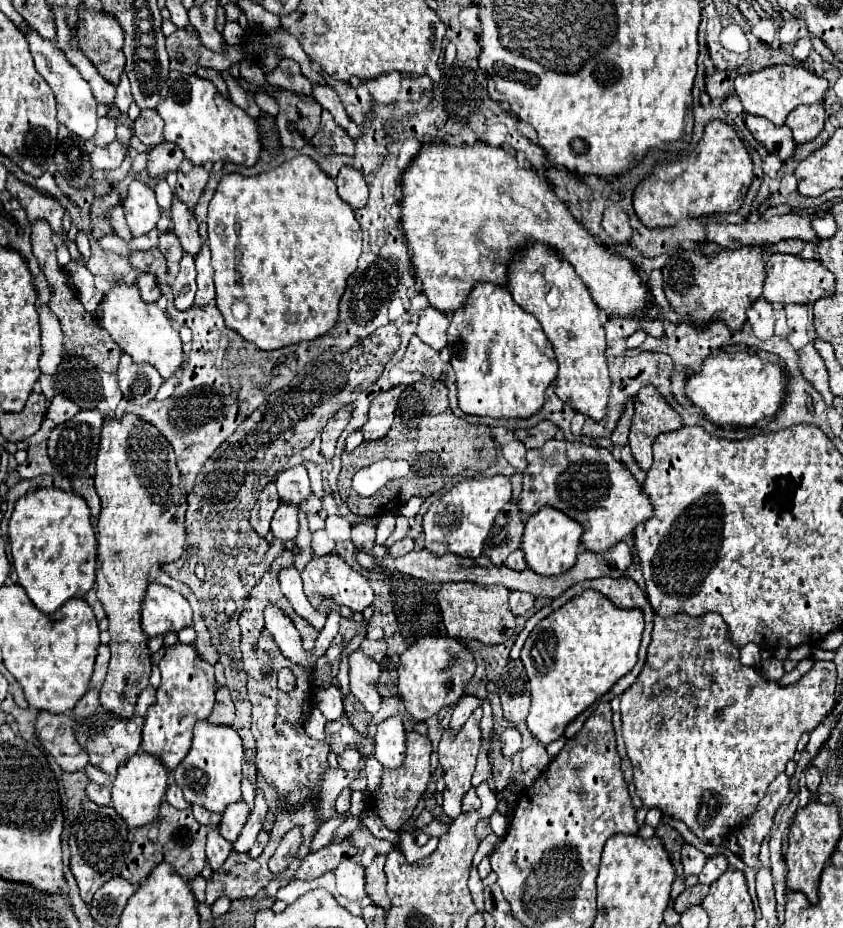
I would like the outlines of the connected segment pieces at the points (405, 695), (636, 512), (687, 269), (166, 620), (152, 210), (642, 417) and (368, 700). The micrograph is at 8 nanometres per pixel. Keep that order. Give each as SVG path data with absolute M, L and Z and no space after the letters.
M426 636L400 656L398 692L412 718L426 722L430 716L438 714L444 706L454 704L462 696L468 680L474 676L474 670L474 656L460 640L448 636Z
M548 440L542 448L528 452L528 468L524 470L524 490L518 498L518 508L524 516L536 514L542 506L552 506L556 510L562 510L570 518L574 518L582 528L582 544L592 552L604 552L612 548L614 544L622 542L632 534L632 530L646 522L652 516L652 504L648 502L648 496L642 492L634 476L626 470L624 464L616 462L610 450L606 448L594 448L580 442L568 442L568 440Z
M740 248L740 250L722 250L716 254L700 254L696 250L678 250L674 252L664 272L664 294L674 312L692 316L694 324L704 326L716 318L716 312L730 310L736 314L736 330L746 322L746 310L752 302L762 296L764 276L766 276L766 248Z
M150 584L142 604L142 630L146 636L180 632L192 624L192 608L186 598L162 584Z
M134 180L130 184L128 198L124 200L122 206L124 206L124 214L126 214L126 224L132 232L132 236L148 234L160 218L160 208L158 208L154 190L138 180Z
M646 386L638 392L634 402L634 420L628 444L640 470L648 472L652 466L654 438L662 432L674 432L680 426L680 414L672 410L672 406L668 406L668 402L660 396L656 388Z
M356 648L348 656L348 664L350 664L350 690L352 690L352 694L360 700L360 704L370 714L378 712L380 702L382 702L382 698L376 690L376 680L380 674L378 662L368 658L360 648Z

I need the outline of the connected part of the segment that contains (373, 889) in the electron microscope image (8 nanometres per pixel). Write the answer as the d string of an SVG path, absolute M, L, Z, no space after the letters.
M376 856L372 860L372 864L366 868L366 892L370 896L370 900L388 910L390 908L390 898L386 894L386 874L384 874L384 862L386 856Z

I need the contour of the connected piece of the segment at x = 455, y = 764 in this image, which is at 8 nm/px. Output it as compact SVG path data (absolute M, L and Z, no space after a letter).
M476 708L472 712L472 716L468 718L468 722L462 726L462 730L452 736L452 732L446 728L444 734L442 734L442 740L440 740L440 748L438 748L438 760L442 764L442 770L444 770L444 780L446 780L446 790L444 790L444 802L442 802L442 812L448 816L448 818L458 818L458 814L462 812L460 810L460 804L462 804L462 798L464 794L472 788L470 780L472 780L472 774L474 774L474 766L476 766L476 758L478 758L478 752L480 752L480 718L482 718L482 708Z

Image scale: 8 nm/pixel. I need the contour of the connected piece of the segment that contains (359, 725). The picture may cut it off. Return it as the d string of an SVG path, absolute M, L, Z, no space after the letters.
M350 694L346 700L344 700L344 704L346 704L346 716L348 716L348 720L350 720L350 724L360 732L360 734L366 734L366 726L368 726L368 718L370 718L370 714L366 714L366 712L358 712L358 704L356 704L356 700L354 700L354 696Z

